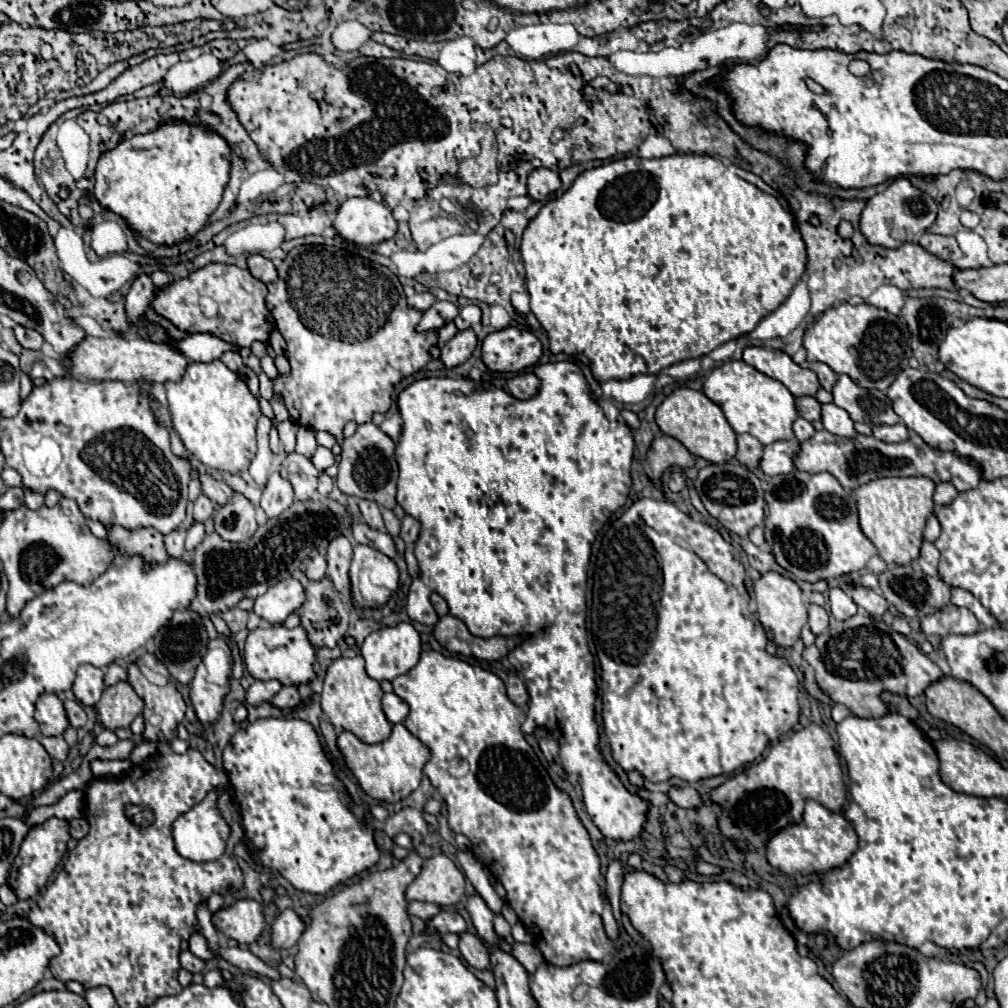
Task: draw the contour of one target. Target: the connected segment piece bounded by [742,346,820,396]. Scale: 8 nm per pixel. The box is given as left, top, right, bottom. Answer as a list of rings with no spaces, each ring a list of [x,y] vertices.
[[[750,346],[750,348],[744,348],[742,360],[754,366],[758,372],[774,380],[780,380],[794,396],[814,396],[816,390],[820,388],[818,376],[812,370],[798,366],[782,350]]]

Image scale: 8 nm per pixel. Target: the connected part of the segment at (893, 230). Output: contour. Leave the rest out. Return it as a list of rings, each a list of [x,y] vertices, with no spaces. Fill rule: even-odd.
[[[898,178],[884,192],[872,196],[866,202],[866,208],[860,214],[860,232],[868,244],[898,248],[904,242],[908,242],[914,234],[928,230],[936,220],[936,212],[938,204],[930,196],[912,186],[906,178]]]

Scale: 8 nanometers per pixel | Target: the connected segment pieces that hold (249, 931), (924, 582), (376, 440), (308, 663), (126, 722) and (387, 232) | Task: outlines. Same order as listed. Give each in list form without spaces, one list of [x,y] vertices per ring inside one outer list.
[[[234,900],[228,908],[220,908],[212,914],[214,928],[240,944],[254,942],[264,930],[262,906],[254,900]]]
[[[894,566],[890,570],[884,570],[878,574],[880,590],[882,596],[902,614],[908,618],[922,618],[926,612],[934,612],[934,608],[942,608],[948,604],[950,598],[950,588],[940,580],[940,578],[930,578],[924,576],[922,570],[912,568],[912,566]]]
[[[360,424],[356,432],[350,438],[344,438],[342,442],[342,454],[338,462],[338,488],[346,496],[364,498],[378,502],[382,508],[394,508],[396,506],[396,480],[398,480],[398,464],[394,460],[394,448],[390,436],[386,436],[376,424]]]
[[[280,624],[268,628],[256,628],[246,638],[244,664],[254,680],[278,680],[284,686],[306,684],[316,678],[314,662],[316,662],[316,648],[310,644],[308,634],[302,626],[296,626],[292,630]]]
[[[118,682],[102,692],[100,702],[94,706],[98,722],[108,728],[128,728],[132,720],[142,712],[142,698],[136,696],[128,682]]]
[[[370,196],[348,198],[338,208],[332,226],[338,236],[360,246],[390,240],[398,228],[390,208],[386,208],[384,202],[374,202]]]

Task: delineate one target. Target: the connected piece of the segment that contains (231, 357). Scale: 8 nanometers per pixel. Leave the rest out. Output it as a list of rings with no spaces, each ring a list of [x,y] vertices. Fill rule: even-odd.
[[[224,352],[220,360],[222,360],[232,372],[240,372],[240,368],[242,368],[242,358],[240,358],[238,352]]]

